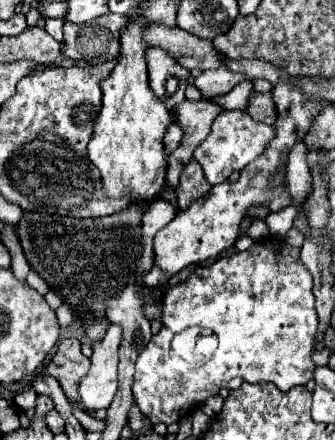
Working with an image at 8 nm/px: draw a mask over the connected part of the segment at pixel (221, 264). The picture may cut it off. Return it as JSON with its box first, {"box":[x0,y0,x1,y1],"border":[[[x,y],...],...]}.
{"box":[132,238,318,424],"border":[[[276,238],[256,242],[246,252],[236,252],[232,256],[218,258],[210,266],[196,268],[194,274],[190,274],[190,278],[184,284],[168,288],[168,292],[164,294],[164,304],[162,304],[162,330],[152,336],[152,340],[148,342],[148,346],[142,350],[142,354],[136,360],[136,374],[134,374],[134,384],[132,384],[134,398],[140,406],[140,410],[152,420],[152,424],[160,424],[160,422],[162,424],[172,424],[172,422],[178,422],[180,418],[188,416],[190,410],[196,408],[198,404],[202,404],[206,398],[216,396],[218,390],[222,390],[222,388],[234,390],[234,388],[240,388],[242,382],[250,382],[250,384],[272,382],[282,392],[288,392],[292,386],[306,384],[308,380],[314,378],[316,364],[312,362],[312,352],[314,352],[316,332],[318,332],[318,316],[316,316],[314,296],[312,296],[312,276],[306,272],[304,264],[300,264],[300,248],[292,248],[286,242],[276,240]]]}

